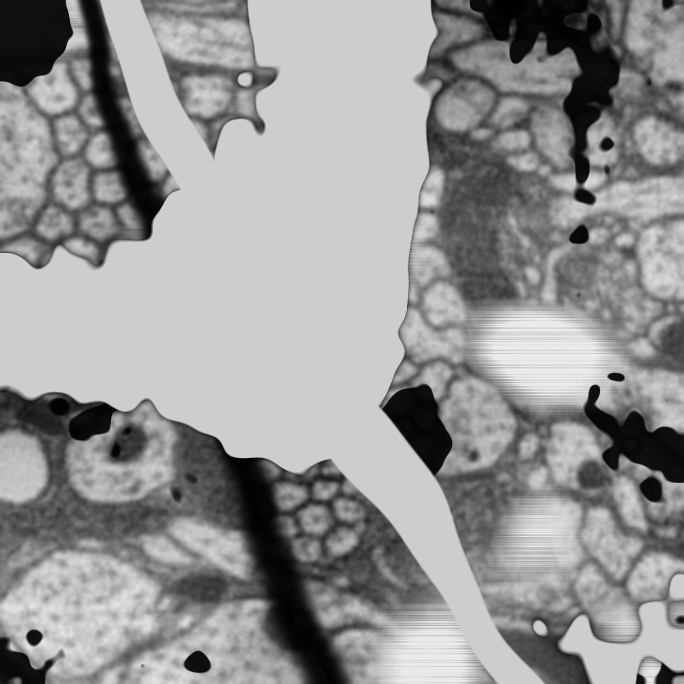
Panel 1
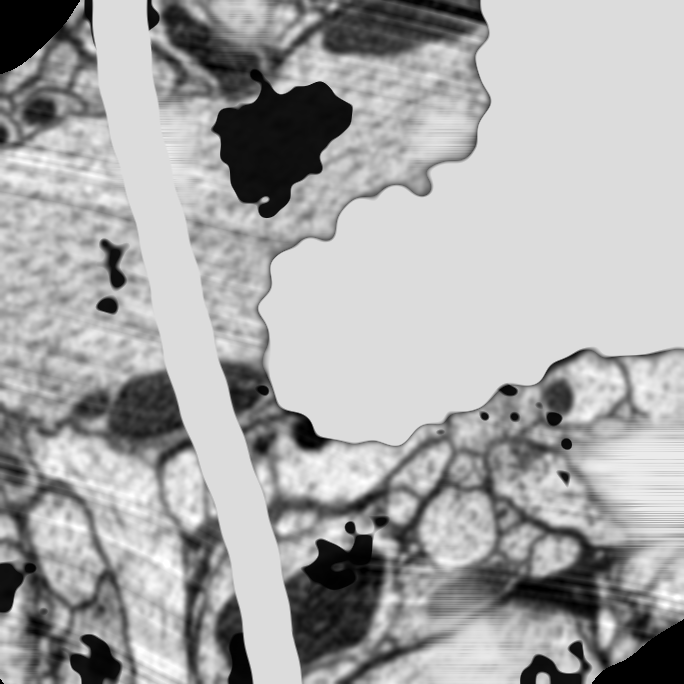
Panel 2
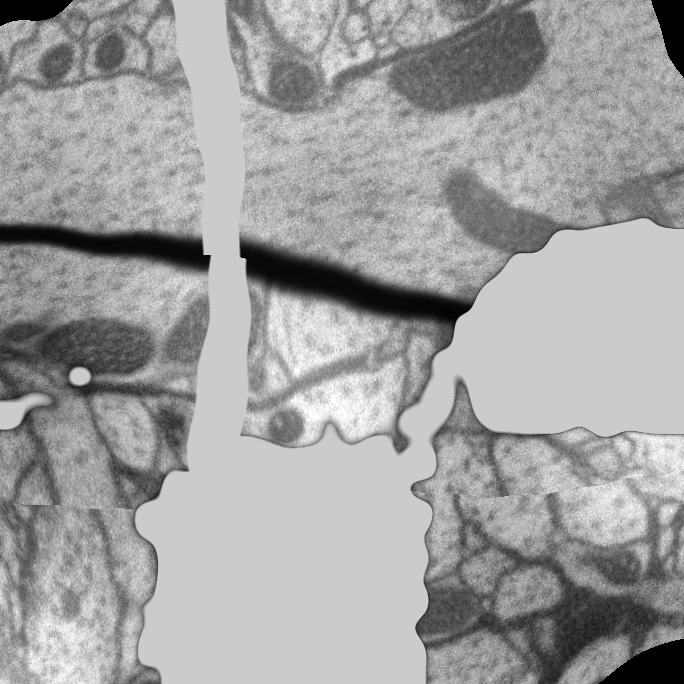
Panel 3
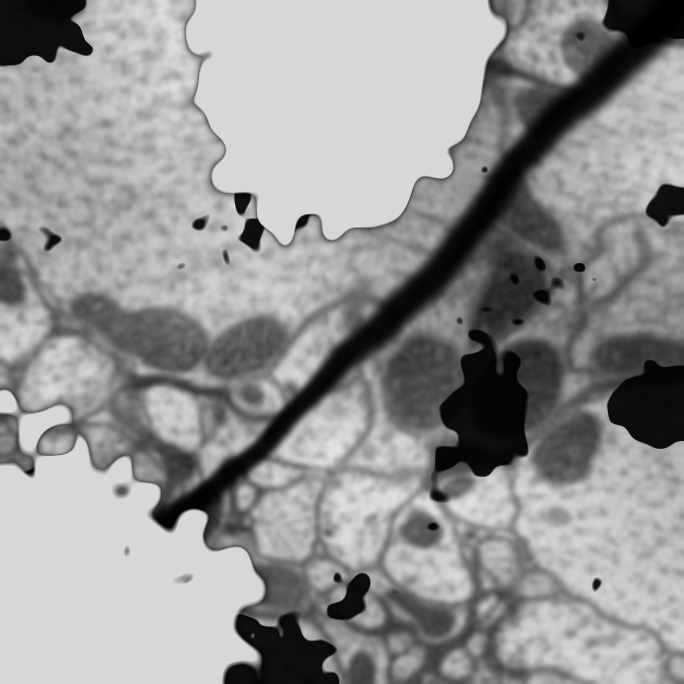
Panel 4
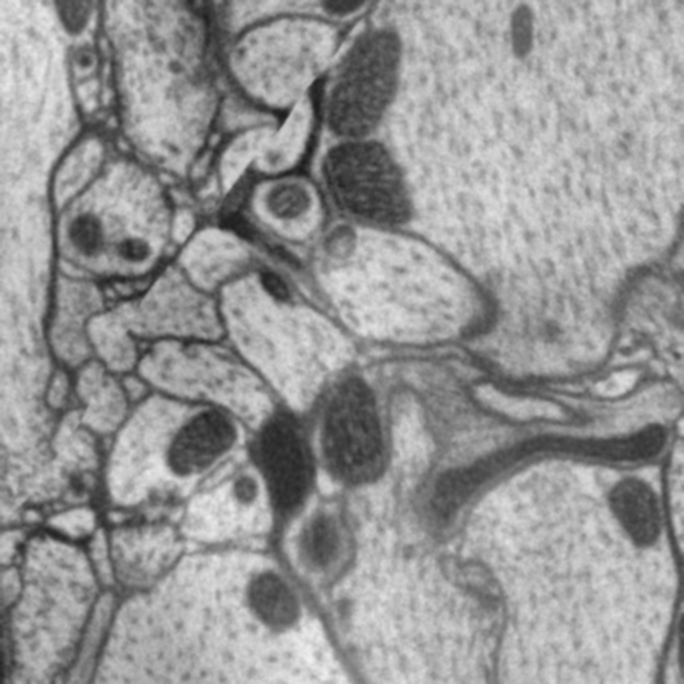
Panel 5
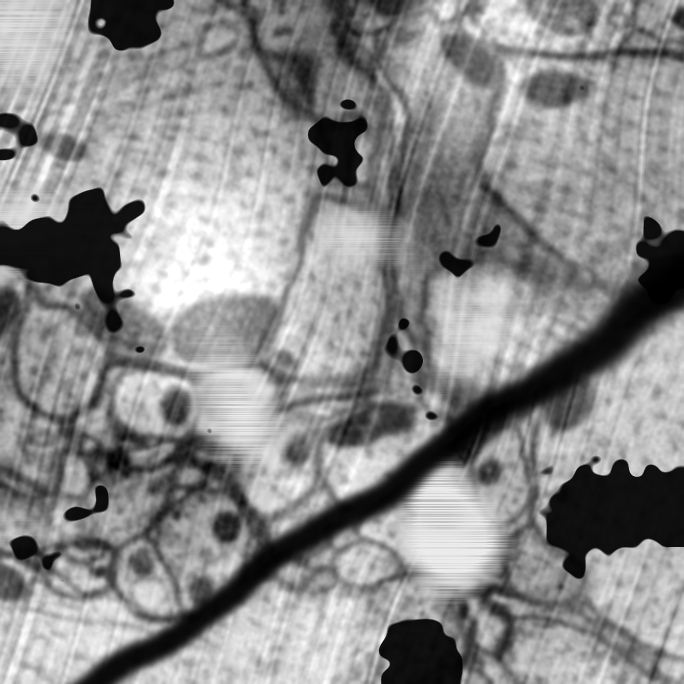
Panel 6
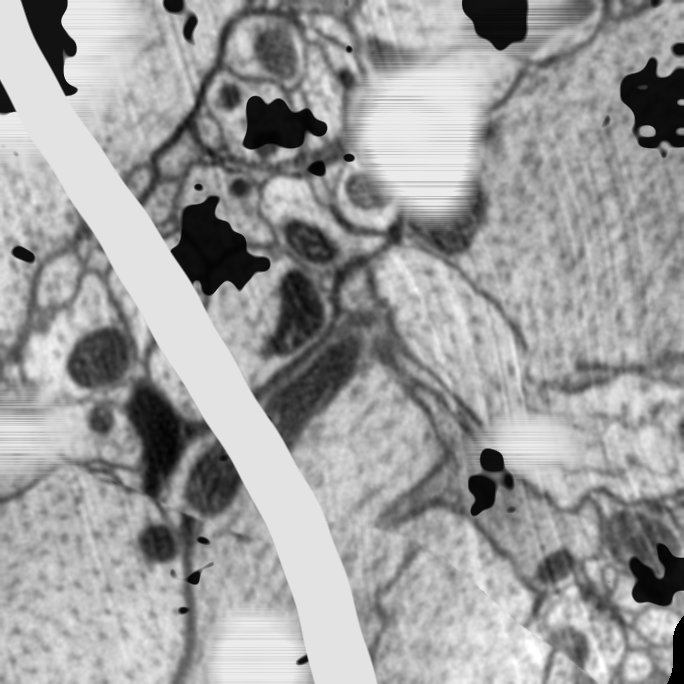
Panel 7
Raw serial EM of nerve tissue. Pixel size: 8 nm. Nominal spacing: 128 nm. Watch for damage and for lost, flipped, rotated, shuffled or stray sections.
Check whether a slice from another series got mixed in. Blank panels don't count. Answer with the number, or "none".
1

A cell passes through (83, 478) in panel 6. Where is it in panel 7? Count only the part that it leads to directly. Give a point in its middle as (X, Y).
(330, 27)

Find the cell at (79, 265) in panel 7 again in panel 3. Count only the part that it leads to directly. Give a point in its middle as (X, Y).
(524, 595)

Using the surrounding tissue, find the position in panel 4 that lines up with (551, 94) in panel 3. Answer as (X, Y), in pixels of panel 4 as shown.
(603, 123)

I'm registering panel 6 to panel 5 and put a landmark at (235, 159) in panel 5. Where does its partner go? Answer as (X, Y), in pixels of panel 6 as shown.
(148, 419)

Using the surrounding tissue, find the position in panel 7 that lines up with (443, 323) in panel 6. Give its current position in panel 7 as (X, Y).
(371, 399)

